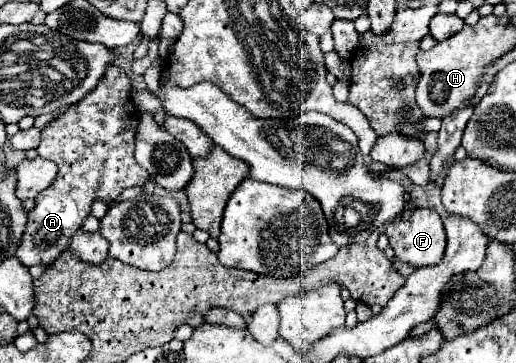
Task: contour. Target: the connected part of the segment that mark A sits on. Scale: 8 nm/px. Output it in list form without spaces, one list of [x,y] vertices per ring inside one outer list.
[[[112,64],[96,90],[90,90],[76,106],[70,106],[44,126],[42,142],[36,150],[40,158],[52,160],[58,166],[58,174],[52,186],[36,196],[36,206],[28,212],[28,224],[16,250],[16,258],[24,266],[50,266],[68,250],[72,234],[82,226],[96,200],[112,204],[122,190],[144,186],[150,176],[134,160],[138,118],[140,112],[130,98],[130,78],[122,68]]]

